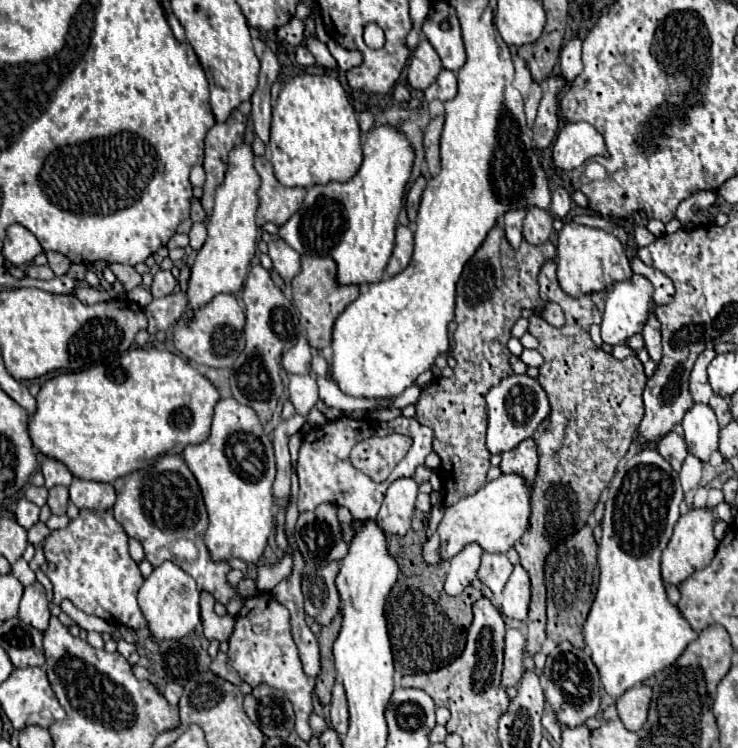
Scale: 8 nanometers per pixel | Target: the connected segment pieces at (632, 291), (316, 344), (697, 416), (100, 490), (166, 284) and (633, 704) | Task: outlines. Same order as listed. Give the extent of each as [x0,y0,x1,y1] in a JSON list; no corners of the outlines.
[[601,274,653,346],[293,256,359,350],[681,404,719,462],[69,478,115,510],[151,272,175,298],[617,684,651,732]]

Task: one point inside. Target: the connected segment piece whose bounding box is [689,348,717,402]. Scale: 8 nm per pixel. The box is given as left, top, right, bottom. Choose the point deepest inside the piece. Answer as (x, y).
(699, 375)

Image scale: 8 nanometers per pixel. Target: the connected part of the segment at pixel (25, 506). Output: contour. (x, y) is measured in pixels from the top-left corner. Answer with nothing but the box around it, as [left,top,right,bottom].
[15,498,39,530]

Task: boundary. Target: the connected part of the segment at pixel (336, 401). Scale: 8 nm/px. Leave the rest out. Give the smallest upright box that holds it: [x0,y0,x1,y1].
[315,376,379,410]

